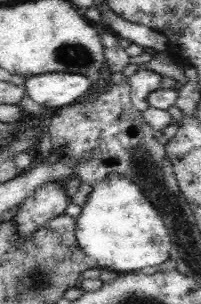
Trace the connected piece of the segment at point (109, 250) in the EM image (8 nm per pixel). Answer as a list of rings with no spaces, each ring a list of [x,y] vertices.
[[[108,174],[102,182],[92,186],[92,191],[81,208],[81,213],[75,218],[77,220],[75,235],[81,249],[100,268],[110,268],[116,272],[132,273],[132,270],[140,272],[146,266],[157,267],[171,257],[171,237],[164,219],[132,179],[120,174]]]

